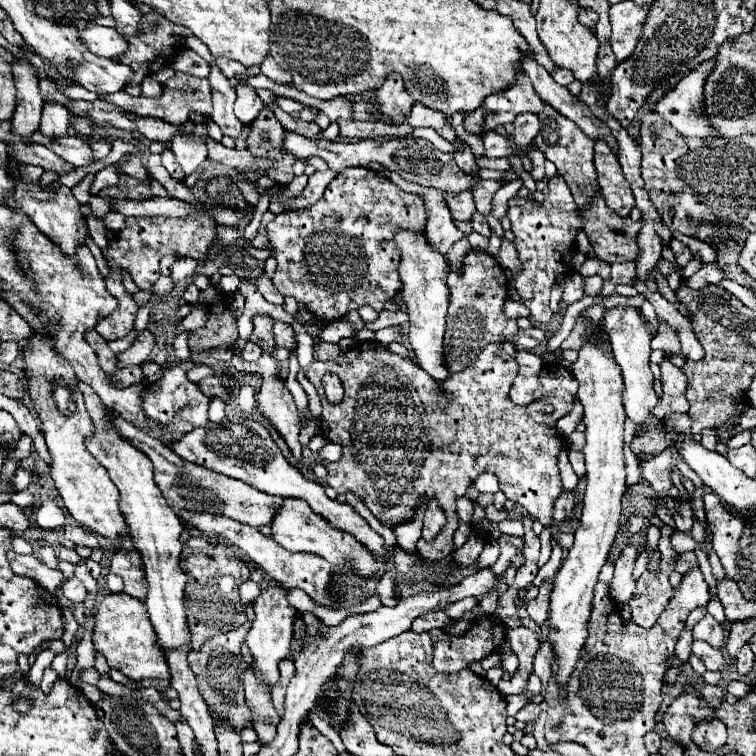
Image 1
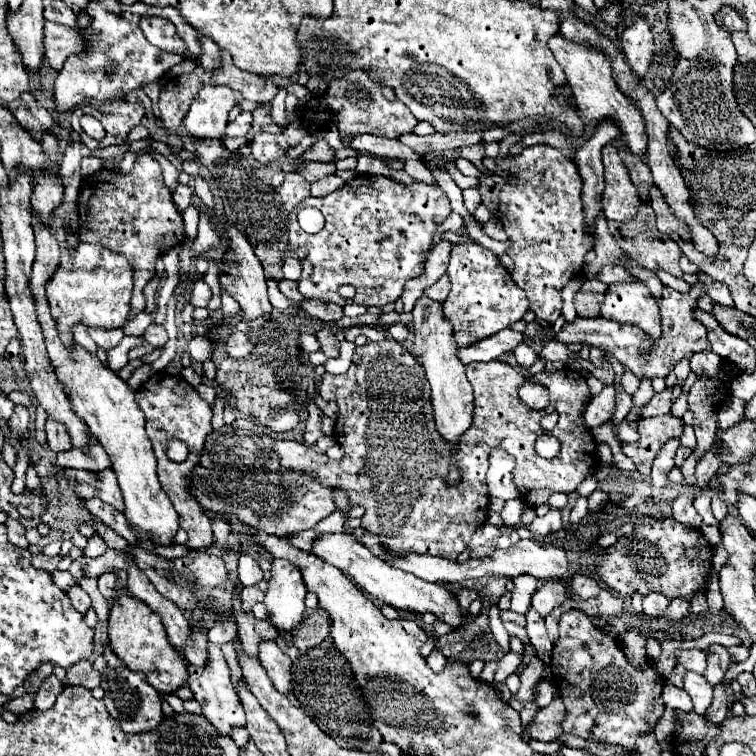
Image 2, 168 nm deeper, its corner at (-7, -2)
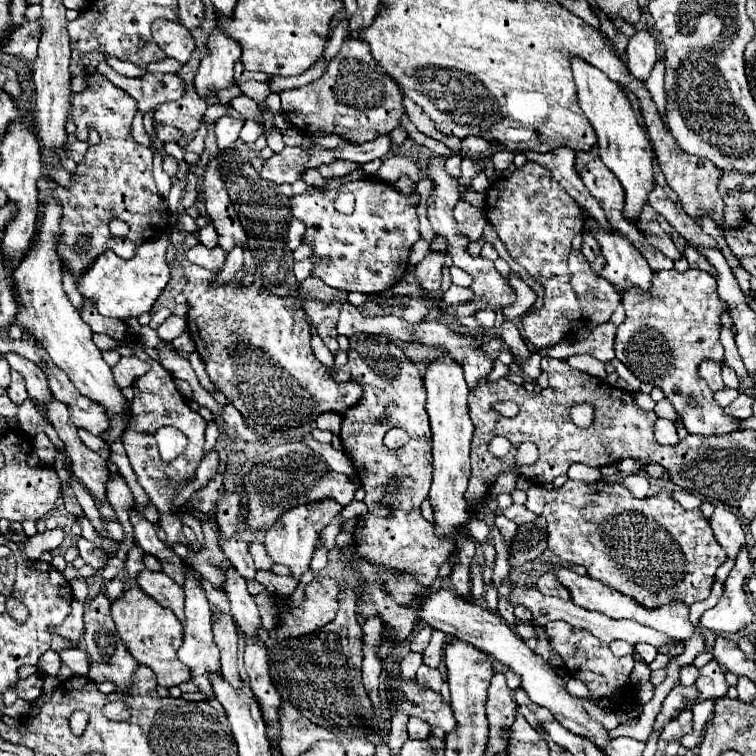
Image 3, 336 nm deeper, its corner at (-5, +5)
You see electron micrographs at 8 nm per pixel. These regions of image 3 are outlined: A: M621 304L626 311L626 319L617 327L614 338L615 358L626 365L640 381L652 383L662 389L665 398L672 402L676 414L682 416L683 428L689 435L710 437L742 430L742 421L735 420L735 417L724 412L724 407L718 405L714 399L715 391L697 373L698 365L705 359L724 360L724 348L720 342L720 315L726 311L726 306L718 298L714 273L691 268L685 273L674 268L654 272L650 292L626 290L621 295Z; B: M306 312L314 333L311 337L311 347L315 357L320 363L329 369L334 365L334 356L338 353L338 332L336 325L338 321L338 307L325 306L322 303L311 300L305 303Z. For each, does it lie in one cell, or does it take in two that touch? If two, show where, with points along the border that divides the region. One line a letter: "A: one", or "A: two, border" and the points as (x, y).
A: one
B: two, border (314, 333), (325, 344), (334, 355)

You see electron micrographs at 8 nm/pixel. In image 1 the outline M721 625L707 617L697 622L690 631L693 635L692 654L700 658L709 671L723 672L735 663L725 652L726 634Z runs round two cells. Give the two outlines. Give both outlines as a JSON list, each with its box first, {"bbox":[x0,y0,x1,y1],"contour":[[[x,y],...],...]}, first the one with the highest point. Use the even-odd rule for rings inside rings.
[{"bbox":[691,618,726,648],"contour":[[[704,618],[700,622],[697,622],[695,626],[693,626],[693,630],[691,630],[691,634],[693,635],[693,641],[704,641],[713,647],[722,647],[724,648],[726,644],[726,634],[724,629],[719,624],[717,620],[712,618]]]},{"bbox":[692,640,735,672],"contour":[[[698,640],[692,643],[692,654],[702,660],[706,670],[723,672],[734,665],[735,660],[729,659],[725,649],[713,647],[711,644]]]}]

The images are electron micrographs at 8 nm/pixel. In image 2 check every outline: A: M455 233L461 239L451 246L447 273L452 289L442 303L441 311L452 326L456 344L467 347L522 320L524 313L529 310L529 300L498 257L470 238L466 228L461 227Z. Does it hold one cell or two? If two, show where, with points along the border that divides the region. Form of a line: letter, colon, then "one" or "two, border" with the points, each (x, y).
A: one

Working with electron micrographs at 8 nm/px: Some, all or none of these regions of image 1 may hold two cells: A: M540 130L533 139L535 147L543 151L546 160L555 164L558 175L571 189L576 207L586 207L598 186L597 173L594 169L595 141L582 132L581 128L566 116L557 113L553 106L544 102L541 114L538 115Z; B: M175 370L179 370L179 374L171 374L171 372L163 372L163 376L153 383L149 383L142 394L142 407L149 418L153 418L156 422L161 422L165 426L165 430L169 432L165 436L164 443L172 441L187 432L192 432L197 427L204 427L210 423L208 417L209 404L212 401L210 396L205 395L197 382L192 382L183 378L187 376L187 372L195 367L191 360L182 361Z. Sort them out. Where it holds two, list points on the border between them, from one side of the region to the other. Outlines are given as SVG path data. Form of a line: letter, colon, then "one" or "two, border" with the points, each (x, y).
A: one
B: one

